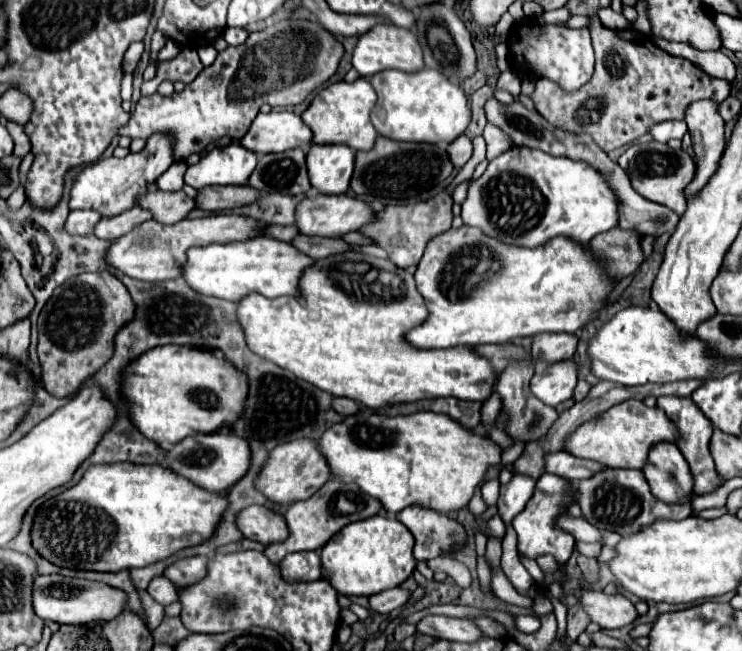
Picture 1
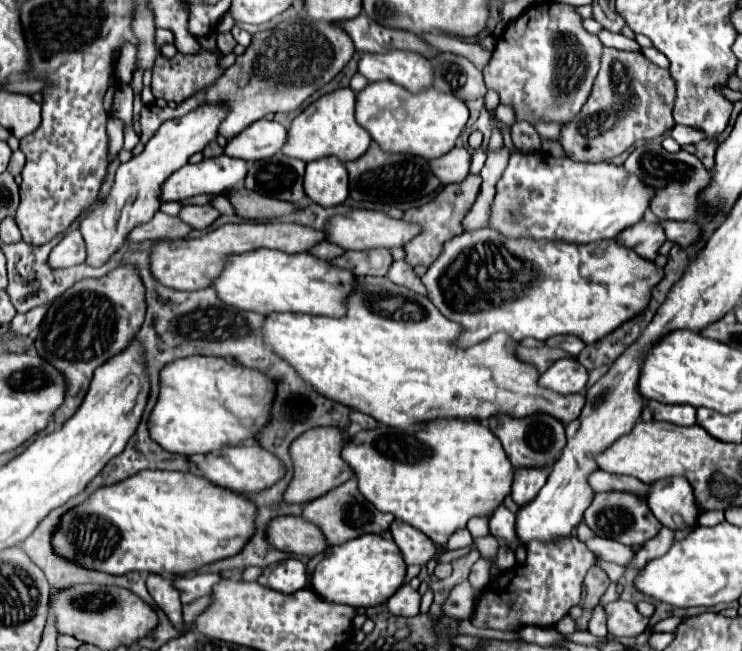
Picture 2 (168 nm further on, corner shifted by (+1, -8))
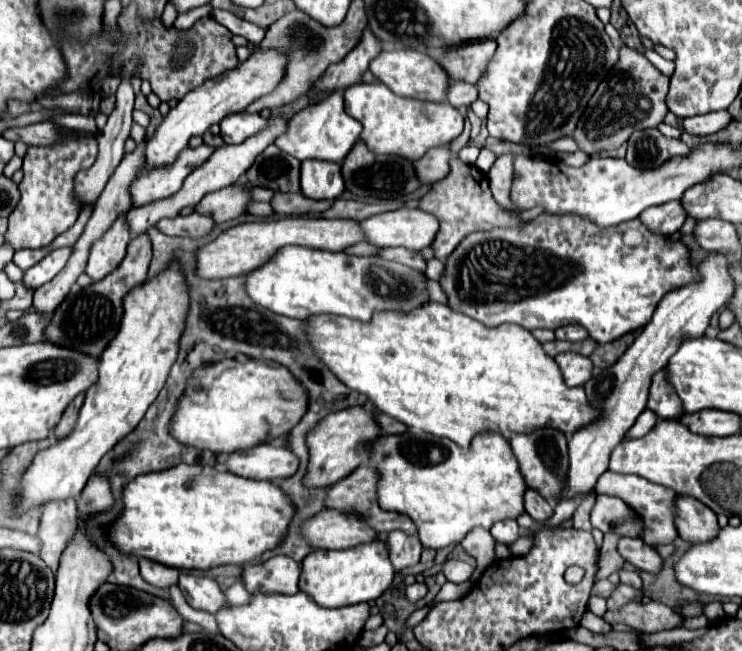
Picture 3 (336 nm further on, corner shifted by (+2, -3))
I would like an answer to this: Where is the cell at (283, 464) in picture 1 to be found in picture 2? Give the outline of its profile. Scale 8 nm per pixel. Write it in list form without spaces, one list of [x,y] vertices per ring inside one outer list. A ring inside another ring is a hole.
[[[318,427],[310,429],[304,435],[300,435],[292,447],[290,457],[294,465],[294,475],[284,491],[284,503],[308,503],[310,499],[316,499],[324,493],[328,493],[332,487],[338,487],[340,483],[348,481],[352,477],[352,469],[342,461],[340,449],[344,445],[346,437],[342,437],[342,431],[336,427]]]

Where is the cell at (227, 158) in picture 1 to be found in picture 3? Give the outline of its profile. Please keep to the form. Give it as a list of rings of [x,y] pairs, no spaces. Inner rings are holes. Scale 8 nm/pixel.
[[[201,144],[197,148],[187,146],[187,150],[183,150],[183,154],[179,154],[179,158],[175,158],[171,166],[157,166],[155,170],[143,170],[129,186],[133,206],[143,206],[173,196],[181,188],[187,174],[191,174],[197,166],[201,166],[213,154],[213,150],[215,148],[207,144]]]

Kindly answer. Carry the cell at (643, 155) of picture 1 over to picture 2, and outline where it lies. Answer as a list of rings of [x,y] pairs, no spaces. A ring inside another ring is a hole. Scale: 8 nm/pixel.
[[[644,143],[634,147],[630,157],[624,161],[624,169],[638,179],[642,179],[644,185],[654,189],[654,197],[650,201],[650,211],[660,219],[674,219],[674,221],[686,221],[696,219],[696,199],[698,193],[708,185],[710,173],[704,169],[704,165],[696,159],[696,155],[680,149],[678,153],[668,153],[660,143]]]

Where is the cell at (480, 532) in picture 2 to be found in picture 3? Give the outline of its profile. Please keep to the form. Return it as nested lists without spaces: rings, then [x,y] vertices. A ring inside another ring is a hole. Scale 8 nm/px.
[[[475,528],[467,534],[467,538],[461,542],[467,554],[471,554],[477,560],[477,570],[483,572],[491,562],[495,562],[495,540],[491,538],[491,532],[485,528]]]

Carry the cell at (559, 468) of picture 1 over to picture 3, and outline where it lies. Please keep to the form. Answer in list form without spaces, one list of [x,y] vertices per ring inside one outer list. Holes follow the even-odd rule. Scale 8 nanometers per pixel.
[[[605,472],[605,474],[601,474],[601,478],[595,486],[595,492],[623,498],[643,518],[643,534],[639,534],[639,538],[643,542],[647,542],[649,546],[671,544],[677,538],[677,530],[675,530],[675,498],[677,498],[677,492],[673,492],[671,488],[653,484],[653,482],[639,478],[635,474],[625,476],[625,474]]]

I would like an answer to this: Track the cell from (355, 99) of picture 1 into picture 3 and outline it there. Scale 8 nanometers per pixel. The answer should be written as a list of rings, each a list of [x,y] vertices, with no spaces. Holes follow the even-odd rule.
[[[333,92],[325,100],[299,110],[289,124],[289,130],[275,140],[275,146],[279,146],[279,150],[291,154],[293,158],[299,158],[301,162],[309,158],[343,162],[343,158],[349,154],[361,134],[361,124],[345,112],[343,96],[339,92]]]

